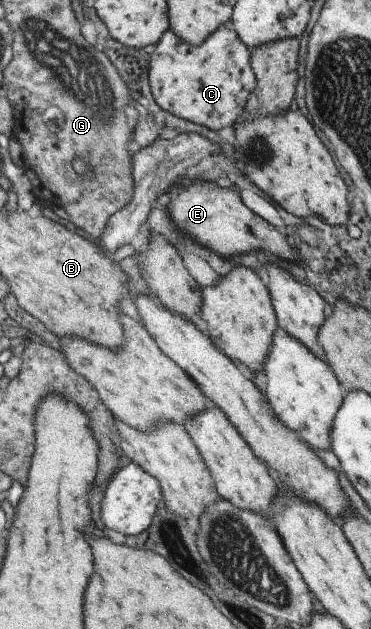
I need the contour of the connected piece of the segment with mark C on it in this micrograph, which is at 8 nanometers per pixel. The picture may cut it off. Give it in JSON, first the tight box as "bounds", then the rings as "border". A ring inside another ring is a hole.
{"bounds":[148,24,255,131],"border":[[[228,24],[218,26],[199,46],[183,42],[167,29],[159,37],[148,60],[148,85],[155,104],[179,118],[213,131],[234,124],[242,114],[255,83],[249,49]]]}

